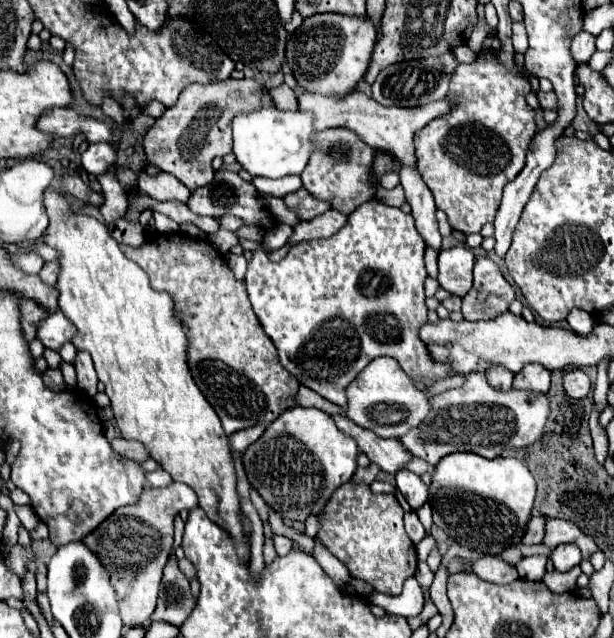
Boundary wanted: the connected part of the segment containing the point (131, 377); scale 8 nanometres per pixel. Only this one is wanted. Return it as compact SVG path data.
M46 188L44 206L48 210L50 226L44 232L44 242L58 252L60 274L56 288L60 292L58 306L64 316L78 328L78 338L72 344L78 350L84 350L92 356L98 372L98 380L106 386L106 394L110 396L110 406L114 410L116 426L126 440L138 440L148 450L150 456L160 462L162 470L166 470L172 480L188 484L196 496L198 506L214 520L218 526L226 528L238 544L238 554L242 560L250 558L250 548L244 542L242 524L238 520L240 502L236 494L236 476L234 464L230 456L230 444L218 420L214 408L210 408L208 400L196 386L190 368L188 368L188 338L184 334L182 322L174 312L174 302L168 292L158 292L150 286L150 278L144 268L136 262L128 260L120 244L112 238L108 226L92 216L76 214L66 196L60 192Z

